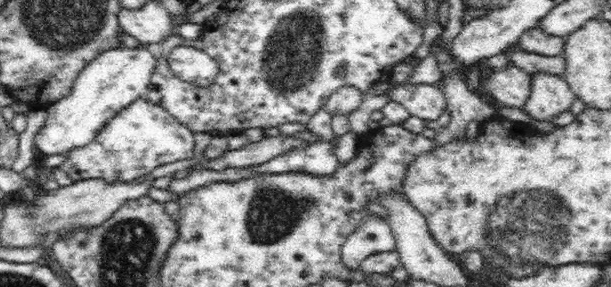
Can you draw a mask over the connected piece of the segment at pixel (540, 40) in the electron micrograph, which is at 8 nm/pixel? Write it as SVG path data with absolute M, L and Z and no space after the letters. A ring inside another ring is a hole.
M536 26L526 30L517 43L522 51L547 57L555 57L562 56L565 39L565 37L546 34L546 31Z

